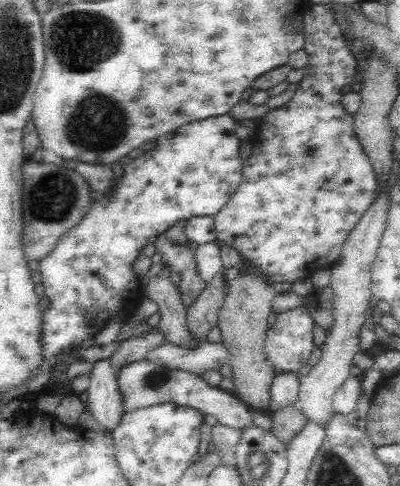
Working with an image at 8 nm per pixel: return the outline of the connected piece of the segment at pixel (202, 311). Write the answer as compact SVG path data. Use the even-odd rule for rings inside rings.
M220 274L186 306L186 325L192 340L207 341L211 328L218 326L218 314L224 303L223 277Z

